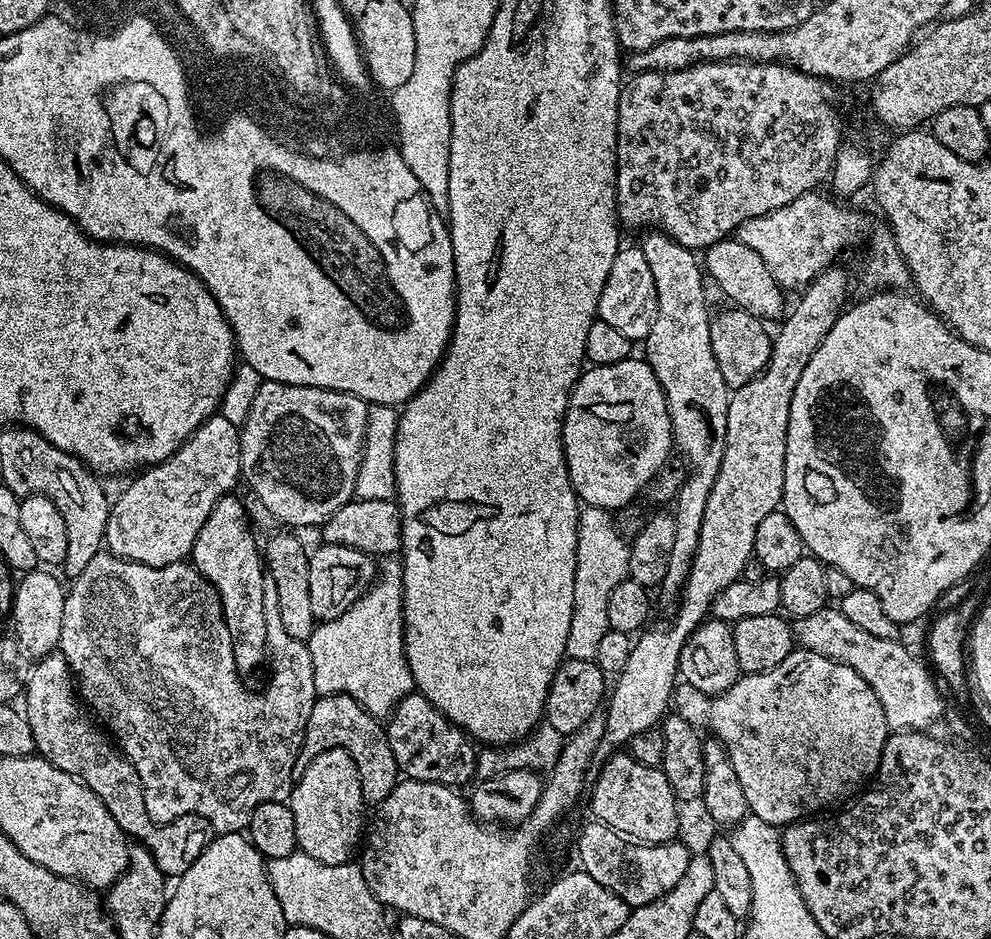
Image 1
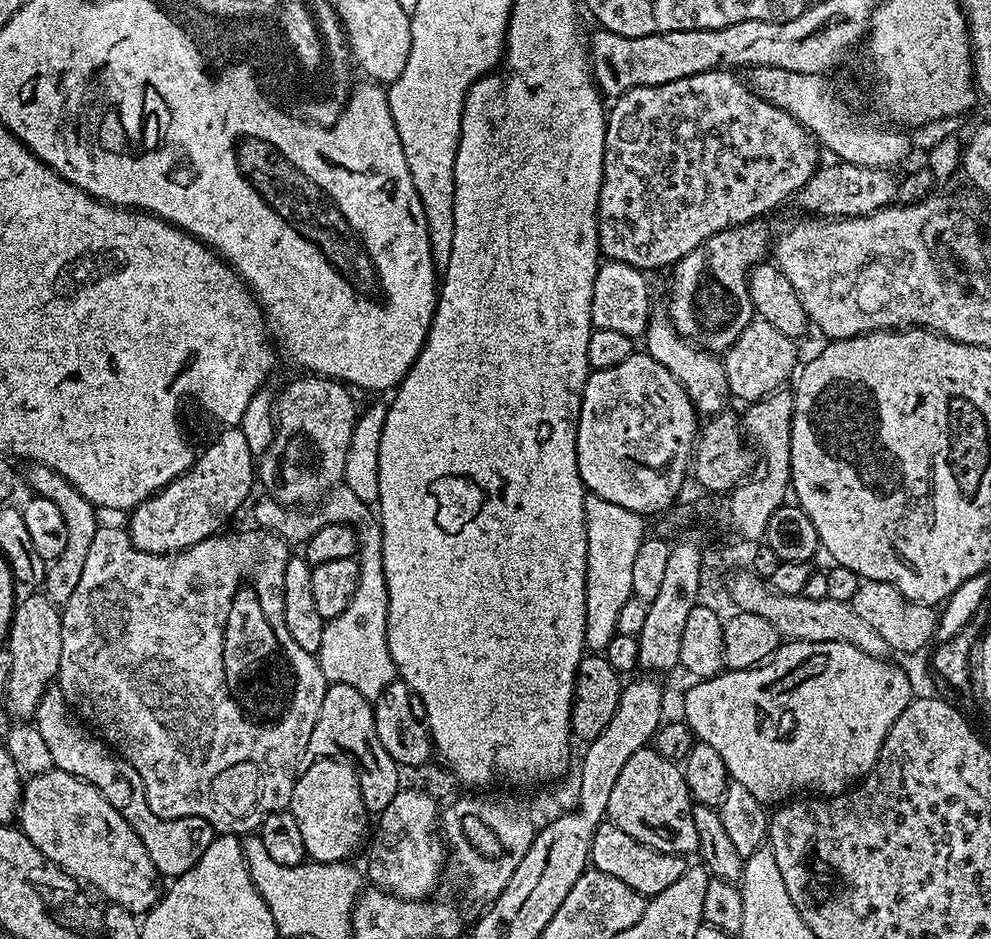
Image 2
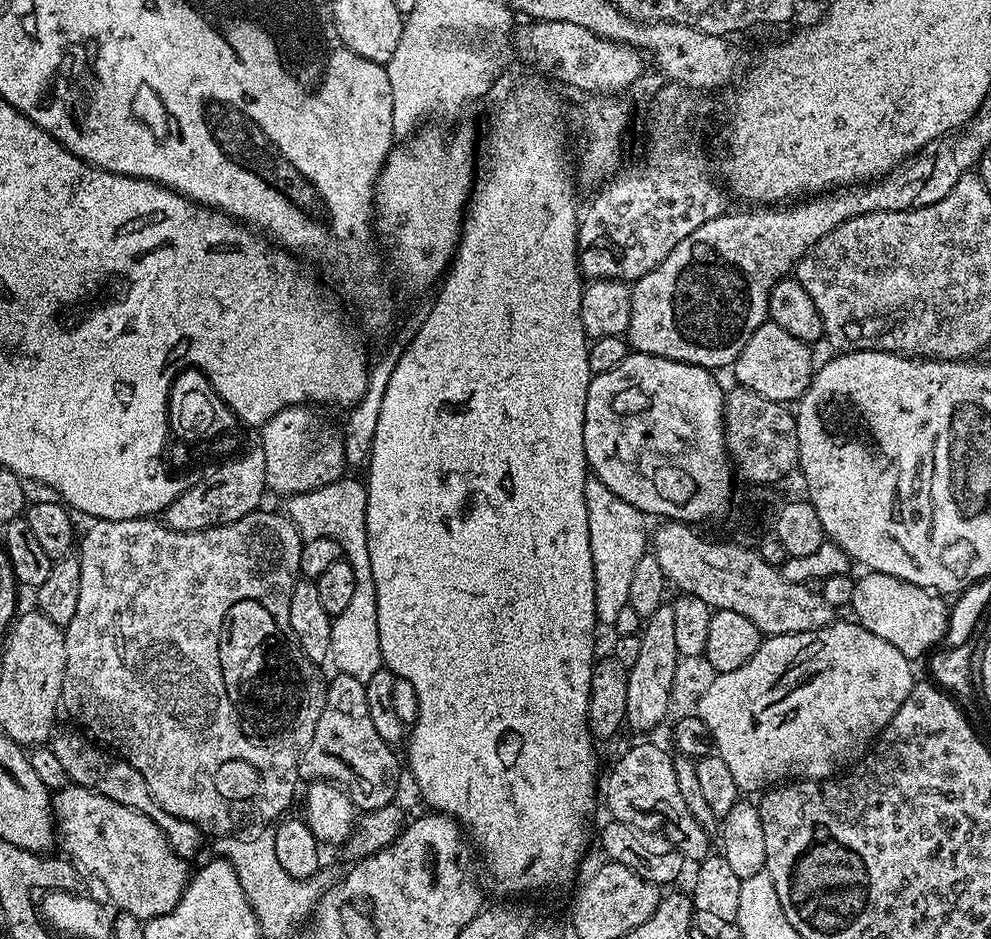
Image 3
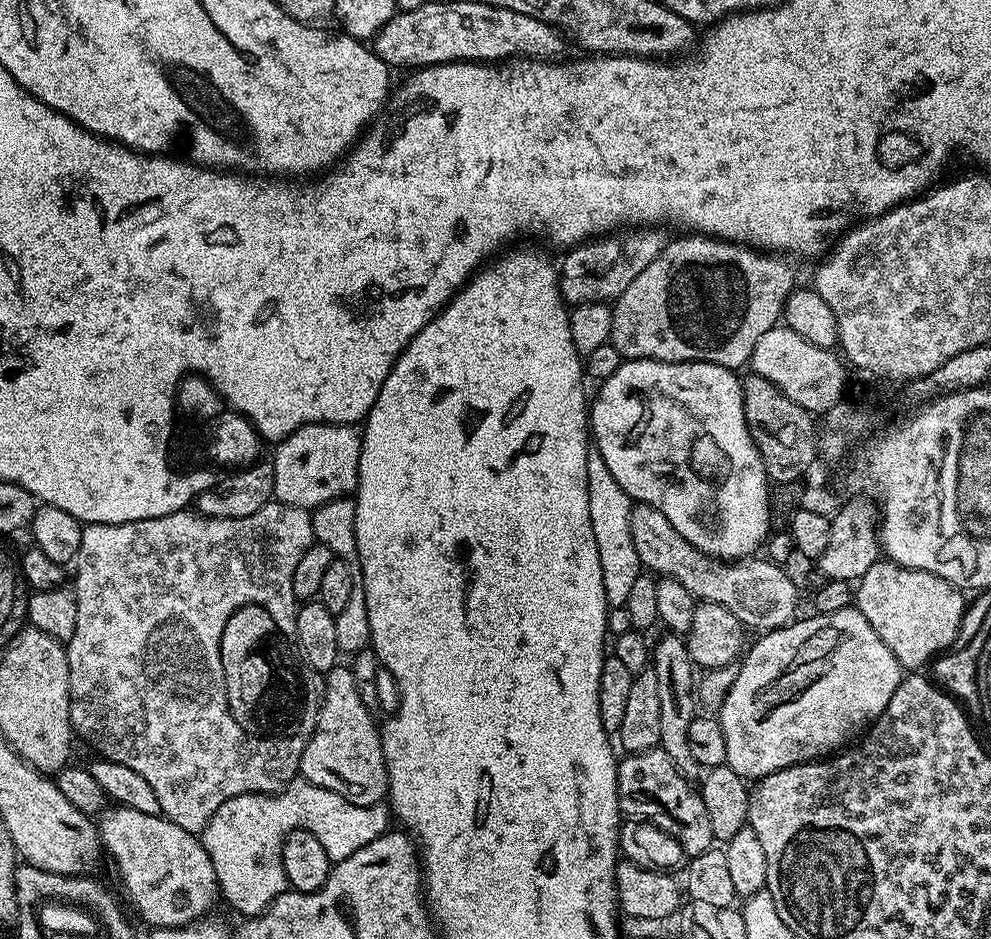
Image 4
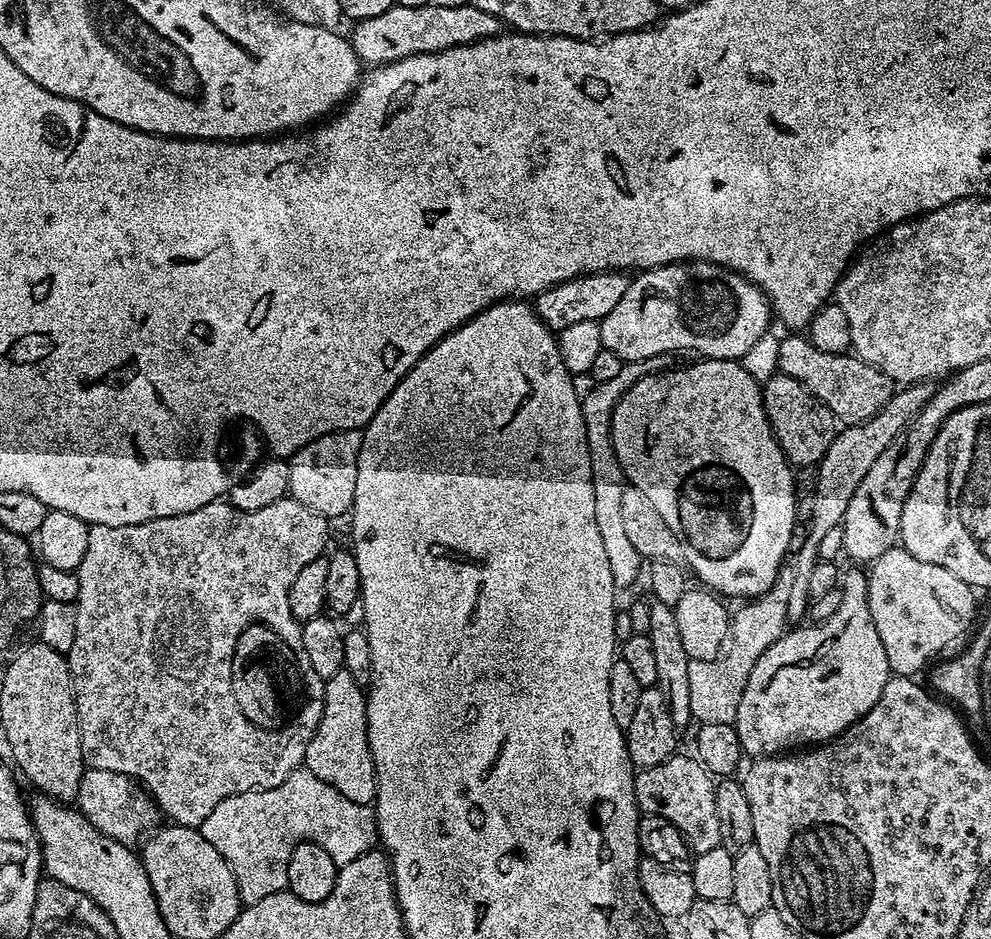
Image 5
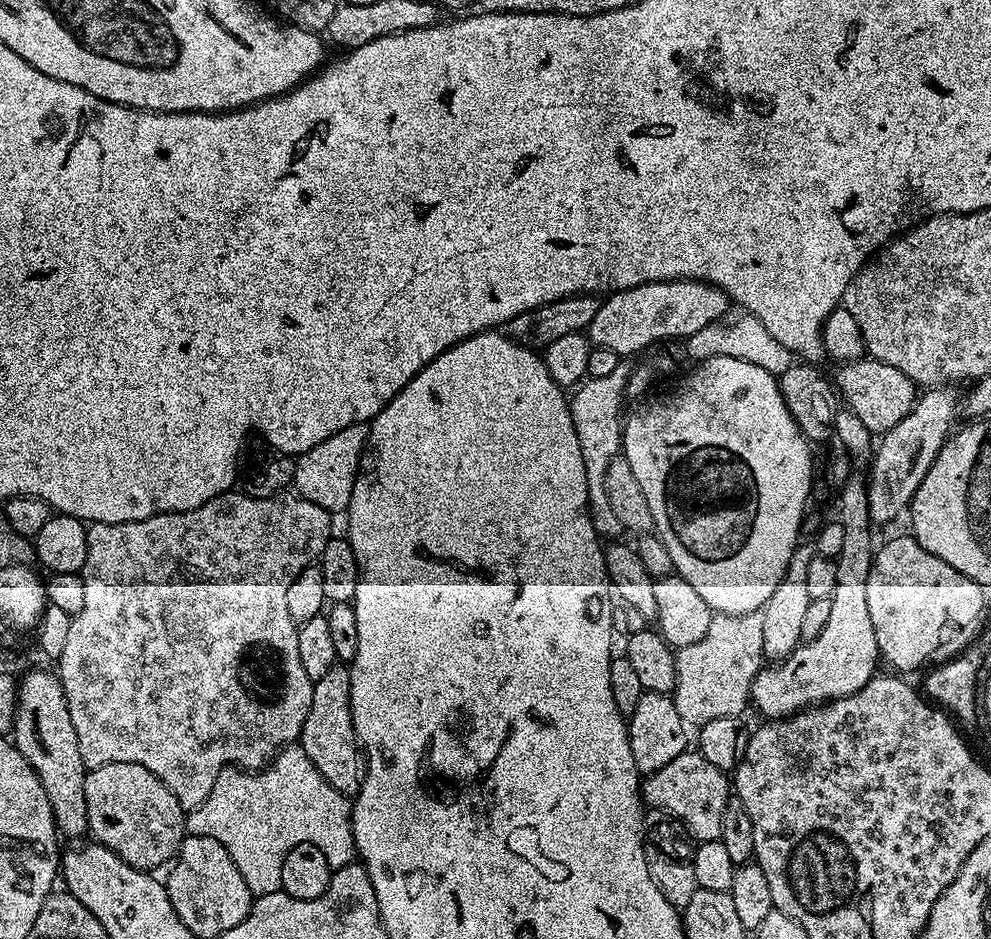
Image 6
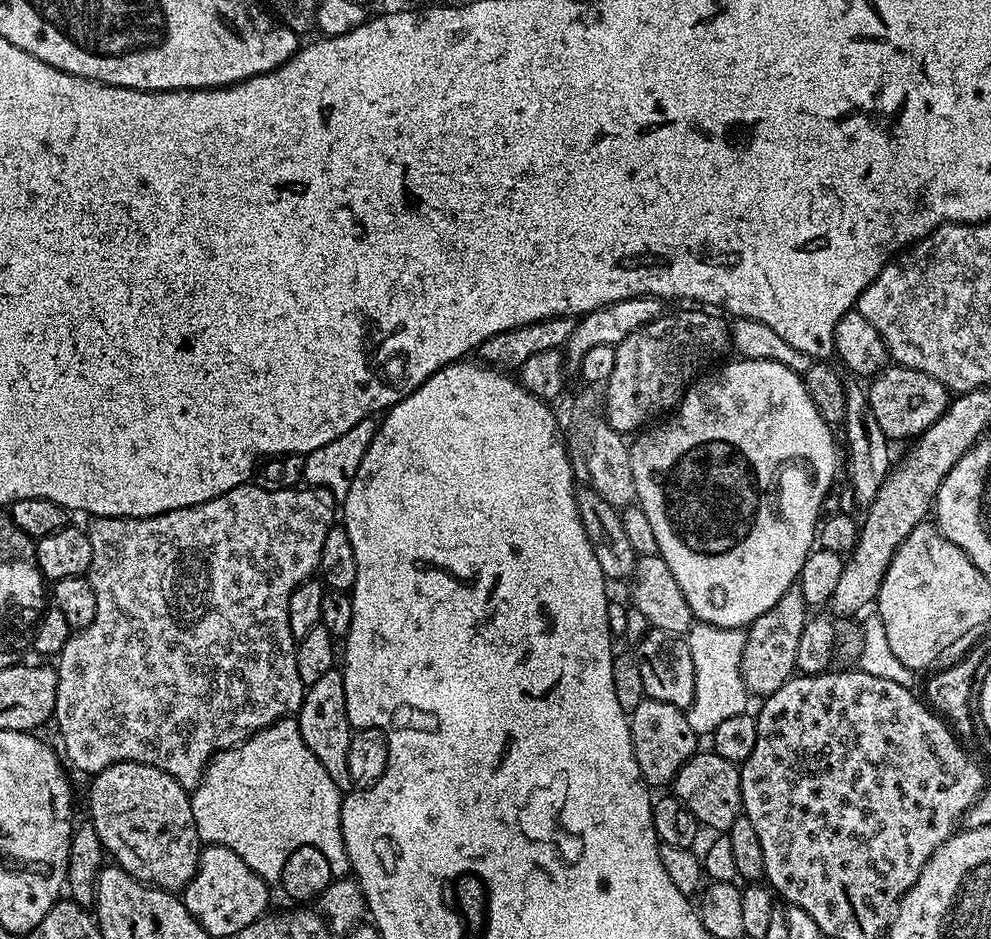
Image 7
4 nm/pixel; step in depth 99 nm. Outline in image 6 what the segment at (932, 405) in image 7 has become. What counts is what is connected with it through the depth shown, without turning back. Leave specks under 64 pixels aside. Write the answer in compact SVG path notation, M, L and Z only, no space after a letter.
M871 358L851 360L849 364L840 364L837 367L834 388L839 399L846 403L847 411L858 414L866 430L874 434L883 434L890 431L916 404L918 399L918 385L902 370L894 370L894 366L886 366L886 362L878 362Z

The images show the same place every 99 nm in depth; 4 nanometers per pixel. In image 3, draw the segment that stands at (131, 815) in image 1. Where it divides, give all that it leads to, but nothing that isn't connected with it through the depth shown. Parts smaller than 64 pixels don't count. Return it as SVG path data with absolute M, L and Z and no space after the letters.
M76 731L77 733L62 732L53 735L50 747L52 753L58 758L58 762L62 762L62 770L66 770L68 779L73 785L94 790L98 794L102 794L122 806L130 806L146 818L150 818L164 831L164 837L182 859L191 861L192 856L199 854L200 847L206 840L205 833L201 832L199 826L194 822L186 822L174 814L166 814L166 810L162 810L162 806L158 806L154 794L150 794L150 790L146 786L146 778L142 778L142 774L138 774L138 770L134 770L134 766L130 766L130 762L126 762L121 756L113 754L99 743L93 742L87 735L81 734L79 731Z

